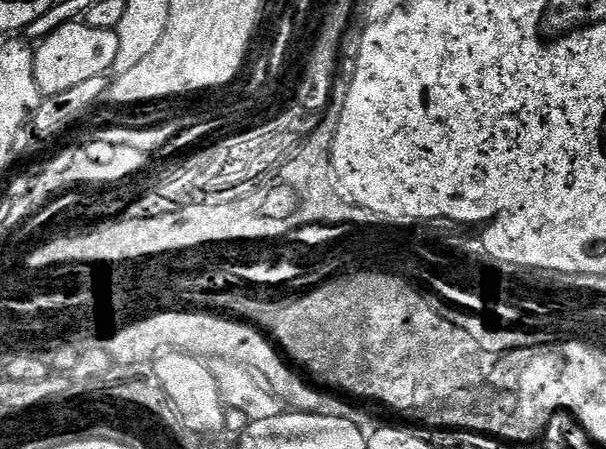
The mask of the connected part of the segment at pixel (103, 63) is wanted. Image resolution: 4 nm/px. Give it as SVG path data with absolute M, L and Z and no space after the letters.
M83 20L62 24L35 47L34 80L38 80L41 95L51 96L70 92L94 76L105 76L111 71L114 56L118 56L119 36L116 30L90 28Z

